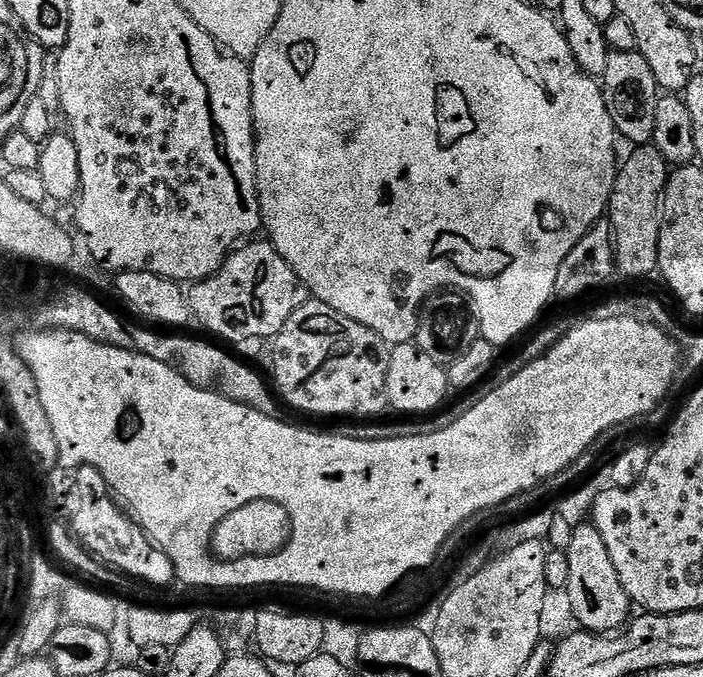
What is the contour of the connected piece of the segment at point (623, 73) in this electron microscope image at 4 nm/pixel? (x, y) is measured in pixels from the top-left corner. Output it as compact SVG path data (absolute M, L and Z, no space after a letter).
M609 51L606 58L606 70L602 77L602 87L604 90L604 101L606 110L610 110L610 118L616 127L616 135L621 141L629 140L632 146L651 145L654 134L654 106L658 99L658 89L656 79L650 71L650 65L646 63L646 58L642 58L640 52L613 52Z

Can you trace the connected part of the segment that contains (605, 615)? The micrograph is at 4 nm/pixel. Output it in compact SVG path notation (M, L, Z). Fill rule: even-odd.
M577 523L566 553L570 568L567 590L575 623L590 632L615 632L629 619L630 601L626 590L622 590L622 582L618 582L618 570L614 570L614 562L610 562L610 550L606 550L602 534L598 534L591 523Z

